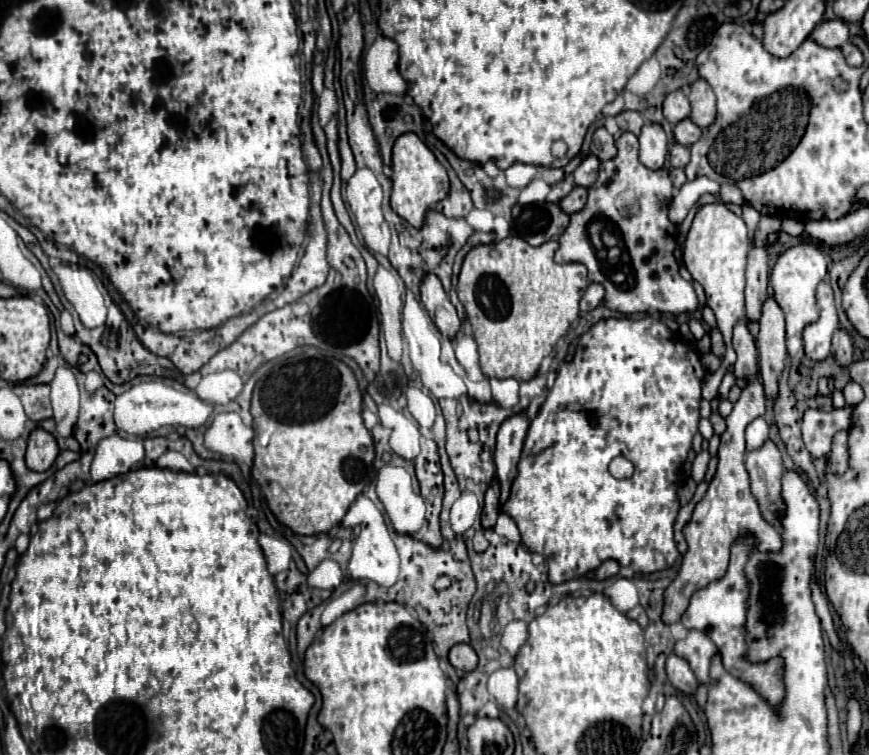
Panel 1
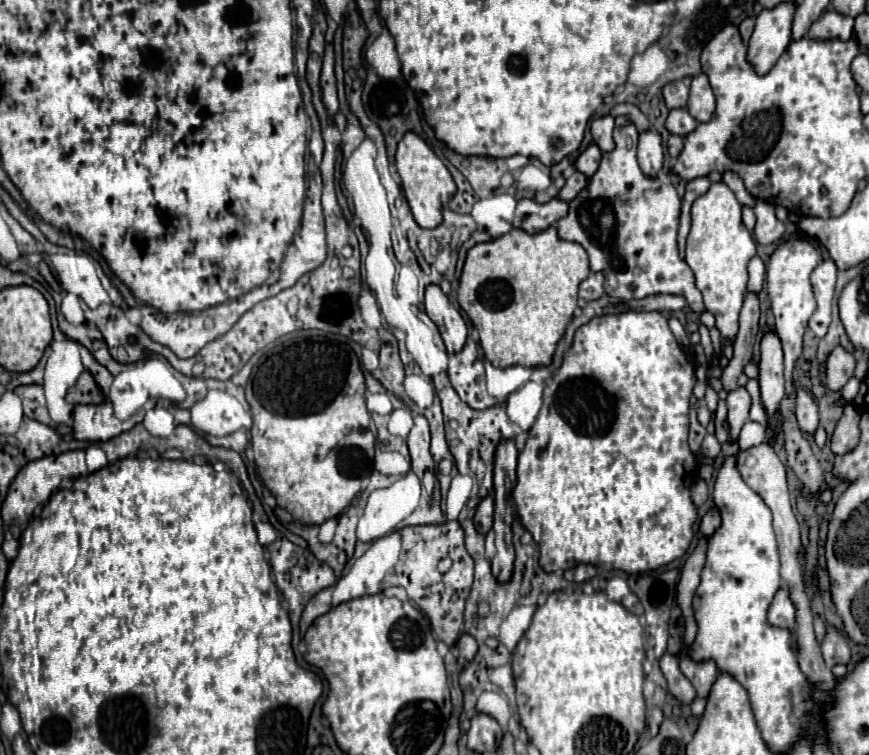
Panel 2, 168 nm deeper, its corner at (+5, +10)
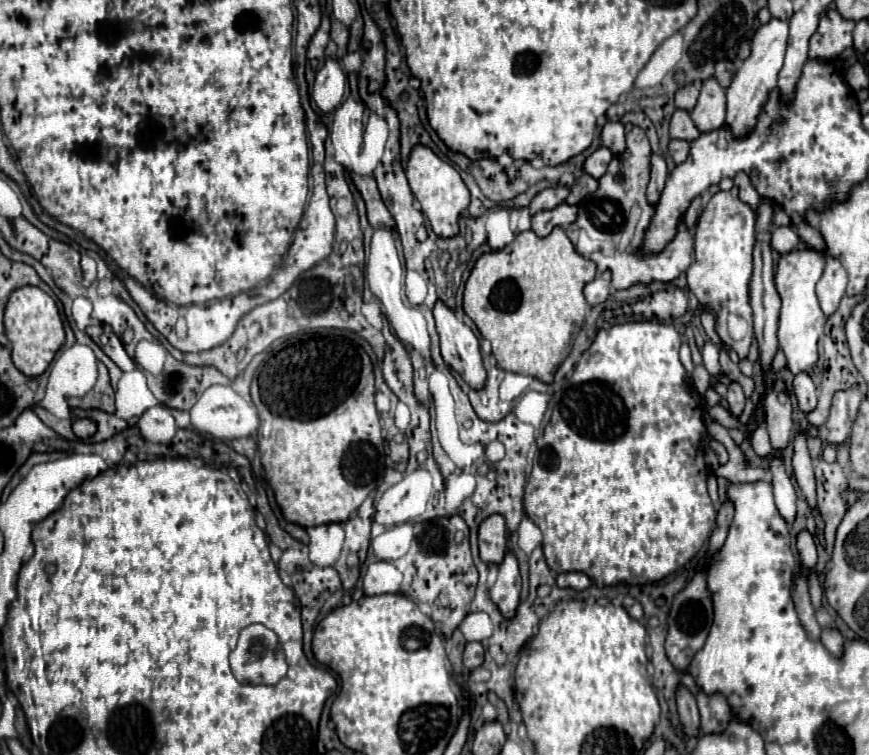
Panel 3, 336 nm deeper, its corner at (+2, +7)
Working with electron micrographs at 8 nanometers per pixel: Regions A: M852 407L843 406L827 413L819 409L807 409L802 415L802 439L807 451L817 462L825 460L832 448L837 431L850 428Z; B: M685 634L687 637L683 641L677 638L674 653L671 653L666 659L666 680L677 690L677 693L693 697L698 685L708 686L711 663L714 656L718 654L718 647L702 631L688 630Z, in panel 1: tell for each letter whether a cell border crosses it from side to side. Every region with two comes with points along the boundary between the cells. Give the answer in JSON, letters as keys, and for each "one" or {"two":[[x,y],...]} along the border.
{"A":"one","B":{"two":[[673,654],[680,656],[688,664],[694,677],[700,684]]}}

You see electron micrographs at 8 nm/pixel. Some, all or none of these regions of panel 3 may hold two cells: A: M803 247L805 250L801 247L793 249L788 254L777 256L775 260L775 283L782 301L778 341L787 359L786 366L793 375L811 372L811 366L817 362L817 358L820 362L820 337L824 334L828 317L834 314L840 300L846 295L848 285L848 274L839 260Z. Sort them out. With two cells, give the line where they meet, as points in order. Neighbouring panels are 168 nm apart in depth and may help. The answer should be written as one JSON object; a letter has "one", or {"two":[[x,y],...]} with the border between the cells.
{"A":{"two":[[826,255],[823,271],[815,284],[815,294],[822,312],[827,317]]}}

